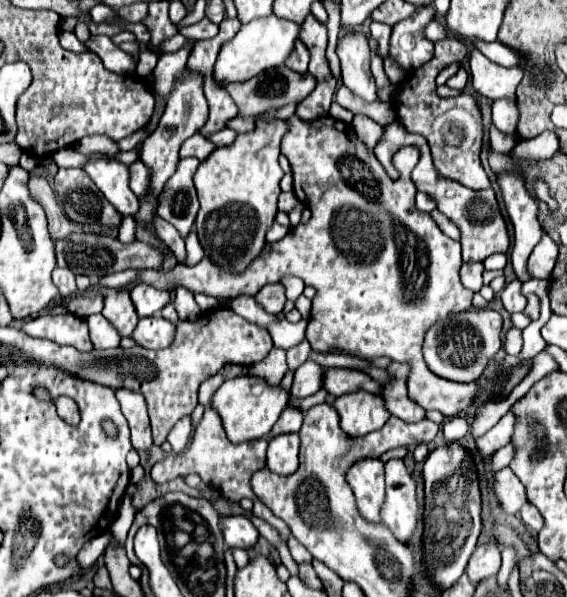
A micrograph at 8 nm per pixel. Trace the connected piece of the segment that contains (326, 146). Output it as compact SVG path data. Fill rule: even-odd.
M293 115L287 119L287 125L289 131L281 141L281 153L291 163L293 189L297 199L313 209L311 219L305 225L289 229L281 241L267 243L261 255L239 275L221 271L209 257L203 257L199 265L177 265L171 273L159 273L155 269L143 271L137 283L147 281L157 289L185 285L193 293L205 293L217 299L233 299L237 295L257 295L263 285L277 283L287 275L287 271L295 271L295 277L303 279L305 285L317 289L305 333L315 353L337 353L339 349L364 359L387 356L393 361L407 361L411 365L407 387L409 397L415 403L419 403L425 411L439 411L445 417L455 417L455 413L469 413L471 407L475 407L475 399L481 391L479 383L461 385L449 379L441 379L429 371L421 355L423 335L435 321L445 319L451 313L471 309L473 293L459 281L461 243L445 237L429 213L417 211L413 205L413 197L417 193L413 181L409 181L409 177L399 177L397 181L387 177L373 151L365 149L365 145L353 133L351 125L337 121L331 115L309 123Z

